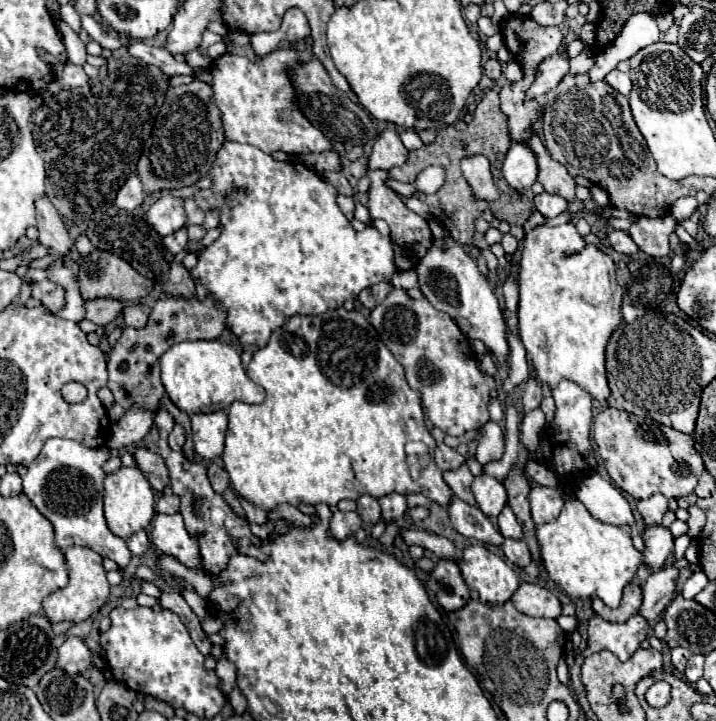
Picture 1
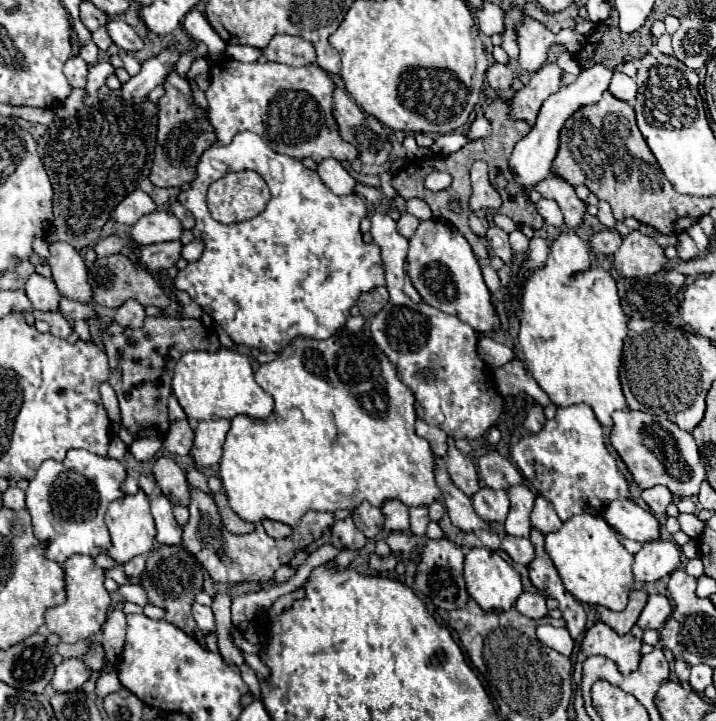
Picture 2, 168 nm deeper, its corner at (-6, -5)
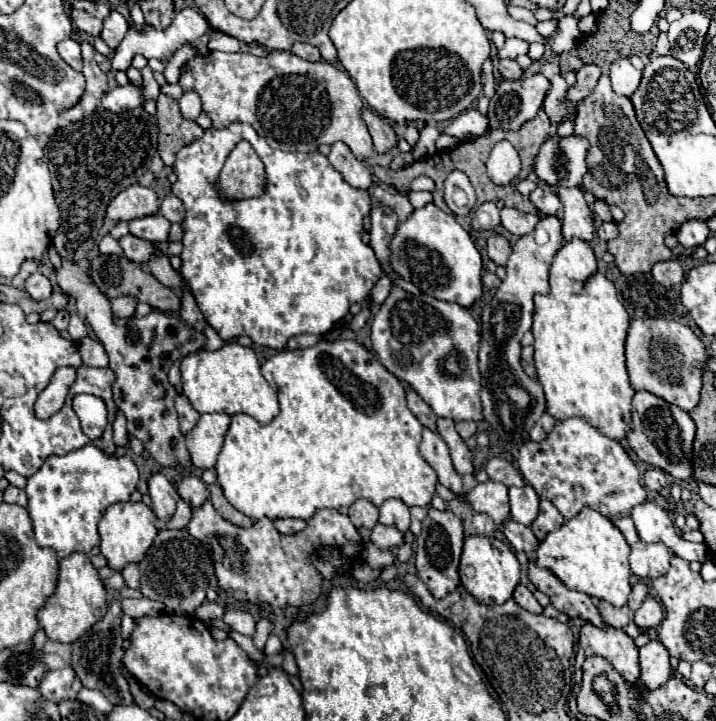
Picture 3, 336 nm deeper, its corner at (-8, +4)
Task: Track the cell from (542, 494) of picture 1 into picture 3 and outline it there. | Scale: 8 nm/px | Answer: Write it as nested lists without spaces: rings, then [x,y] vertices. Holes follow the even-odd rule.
[[[543,499],[543,501],[541,501],[541,507],[539,507],[539,515],[537,515],[537,519],[533,521],[531,529],[533,529],[535,537],[537,537],[539,541],[543,541],[543,539],[547,537],[547,533],[559,529],[563,523],[565,523],[565,519],[563,519],[563,515],[557,511],[557,507],[555,507],[551,501]]]

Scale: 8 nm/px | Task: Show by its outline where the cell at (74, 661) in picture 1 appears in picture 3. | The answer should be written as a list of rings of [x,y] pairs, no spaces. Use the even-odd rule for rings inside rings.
[[[67,665],[63,669],[59,669],[59,671],[47,671],[43,675],[43,681],[39,683],[37,689],[39,689],[43,699],[59,703],[59,701],[71,697],[71,683],[73,683],[73,679],[75,679],[75,673]]]

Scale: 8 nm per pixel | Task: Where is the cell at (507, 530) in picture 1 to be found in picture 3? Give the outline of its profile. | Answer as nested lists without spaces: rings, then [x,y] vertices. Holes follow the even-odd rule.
[[[531,485],[509,487],[509,503],[511,503],[511,519],[523,525],[531,525],[539,513],[539,495]]]

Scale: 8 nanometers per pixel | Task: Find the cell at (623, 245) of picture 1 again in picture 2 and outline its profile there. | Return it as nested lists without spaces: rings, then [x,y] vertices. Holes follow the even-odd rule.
[[[601,230],[601,232],[595,232],[589,240],[591,248],[595,252],[601,252],[601,254],[615,254],[617,248],[621,246],[623,238],[617,230]]]

